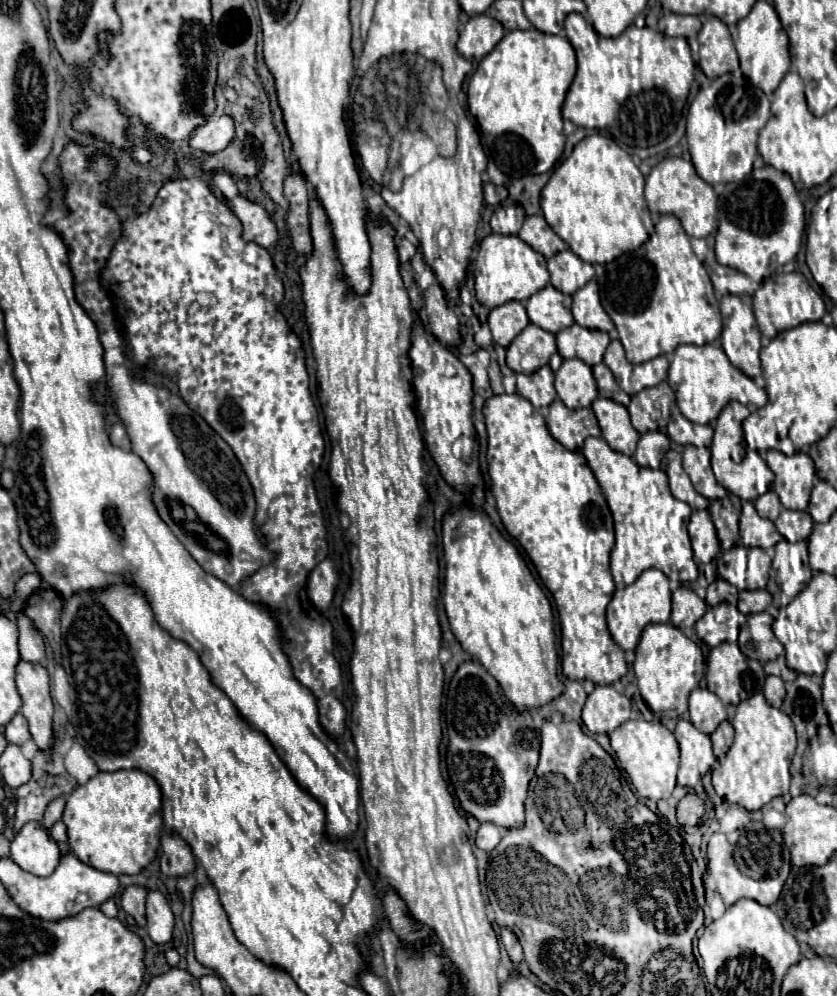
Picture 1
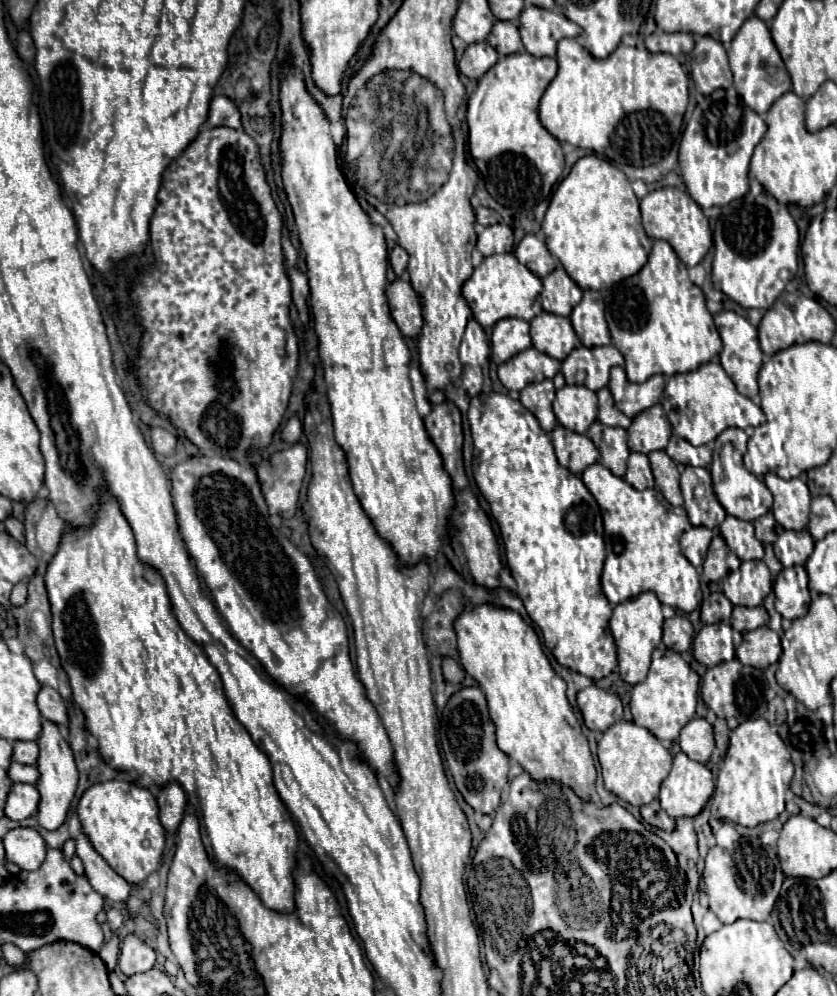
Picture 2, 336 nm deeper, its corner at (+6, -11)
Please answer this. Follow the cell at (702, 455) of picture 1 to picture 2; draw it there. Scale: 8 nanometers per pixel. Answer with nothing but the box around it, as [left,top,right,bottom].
[680,466,727,529]

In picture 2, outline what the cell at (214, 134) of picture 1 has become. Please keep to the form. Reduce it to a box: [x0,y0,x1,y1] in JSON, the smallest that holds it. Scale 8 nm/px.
[208,96,240,128]

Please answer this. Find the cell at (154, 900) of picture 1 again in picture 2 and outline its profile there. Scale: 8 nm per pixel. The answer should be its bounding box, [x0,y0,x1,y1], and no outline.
[74,832,130,902]

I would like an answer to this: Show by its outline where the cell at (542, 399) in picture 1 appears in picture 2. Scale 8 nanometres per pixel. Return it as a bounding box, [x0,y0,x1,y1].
[520,380,556,432]

